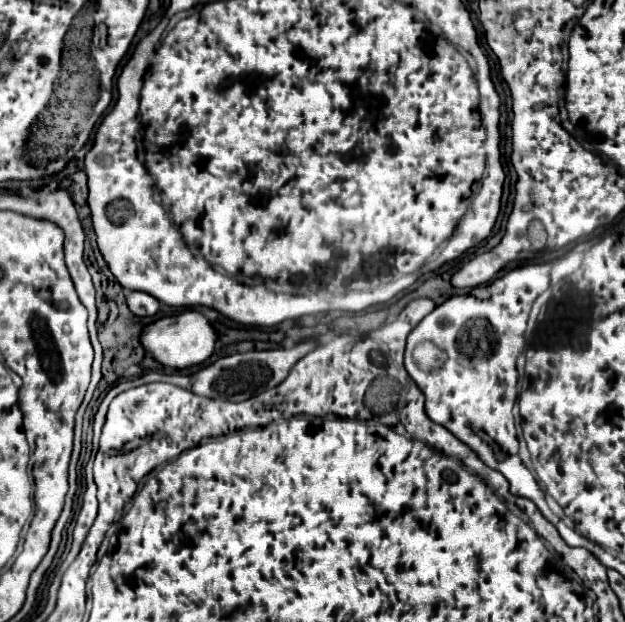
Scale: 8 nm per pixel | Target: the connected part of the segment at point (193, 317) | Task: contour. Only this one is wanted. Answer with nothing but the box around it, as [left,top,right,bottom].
[142,310,216,370]

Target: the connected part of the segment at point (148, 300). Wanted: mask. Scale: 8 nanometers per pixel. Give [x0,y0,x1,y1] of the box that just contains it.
[126,292,160,316]

